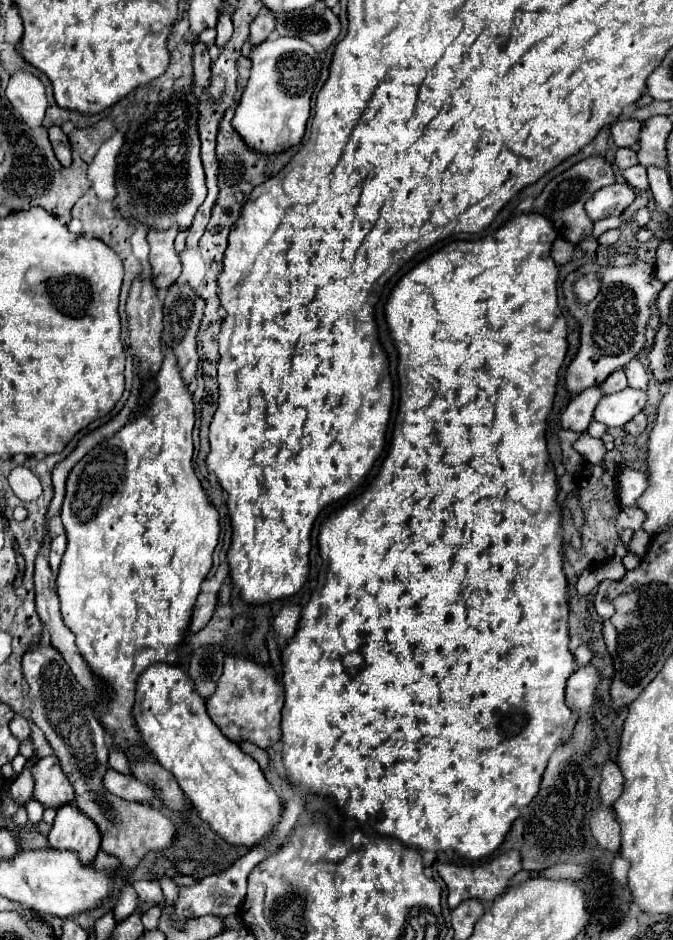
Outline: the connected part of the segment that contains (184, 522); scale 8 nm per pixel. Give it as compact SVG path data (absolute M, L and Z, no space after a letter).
M164 346L164 362L160 366L160 370L154 374L154 384L156 384L156 392L152 394L150 402L144 404L144 410L140 410L140 414L136 414L128 424L124 424L112 438L102 440L98 446L94 446L68 474L66 480L66 498L62 504L62 524L66 528L66 536L68 536L68 548L64 552L62 564L60 564L60 572L58 572L58 580L56 580L56 590L58 590L58 598L60 598L60 612L62 612L62 620L64 624L74 632L76 636L76 646L80 648L84 660L88 666L92 666L92 672L108 682L114 690L112 700L102 702L100 704L100 720L104 724L104 728L114 736L114 744L122 750L126 746L138 744L142 742L138 730L132 724L132 704L134 704L134 686L136 686L136 678L154 662L178 662L178 644L184 638L184 628L188 628L188 616L192 616L192 604L196 602L196 596L200 592L200 584L206 578L208 570L212 568L212 552L218 544L218 512L214 510L214 506L208 502L200 480L196 478L194 470L192 470L192 428L194 428L194 402L192 402L192 392L188 390L186 382L182 380L178 366L176 366L176 356L172 352L170 346Z

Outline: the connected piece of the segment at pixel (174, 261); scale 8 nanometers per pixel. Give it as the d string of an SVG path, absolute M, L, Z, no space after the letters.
M170 226L166 230L148 230L148 244L150 244L150 266L152 266L152 278L156 280L156 286L166 290L170 284L174 284L182 272L180 258L174 250L174 238L178 234L178 226Z

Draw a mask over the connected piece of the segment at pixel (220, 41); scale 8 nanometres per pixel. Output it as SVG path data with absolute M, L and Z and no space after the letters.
M222 12L220 18L218 18L218 24L216 24L216 30L218 30L218 36L216 36L216 44L220 48L226 46L228 38L232 36L232 18L228 12Z

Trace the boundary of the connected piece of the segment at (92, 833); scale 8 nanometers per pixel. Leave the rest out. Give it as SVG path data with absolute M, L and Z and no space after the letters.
M68 802L56 810L48 842L56 850L76 850L80 860L92 862L100 850L100 830L74 802Z

